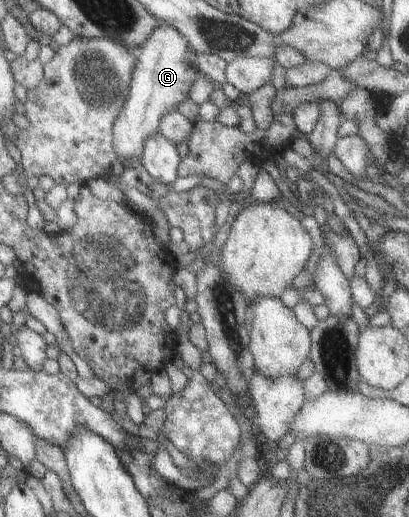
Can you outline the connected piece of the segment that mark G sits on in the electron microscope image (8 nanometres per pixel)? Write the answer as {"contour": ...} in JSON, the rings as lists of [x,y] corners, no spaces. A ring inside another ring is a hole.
{"contour":[[[165,22],[147,36],[136,59],[126,100],[112,127],[114,150],[123,164],[141,158],[145,140],[160,129],[160,119],[174,112],[182,101],[189,98],[189,90],[198,73],[197,54],[187,39]]]}

